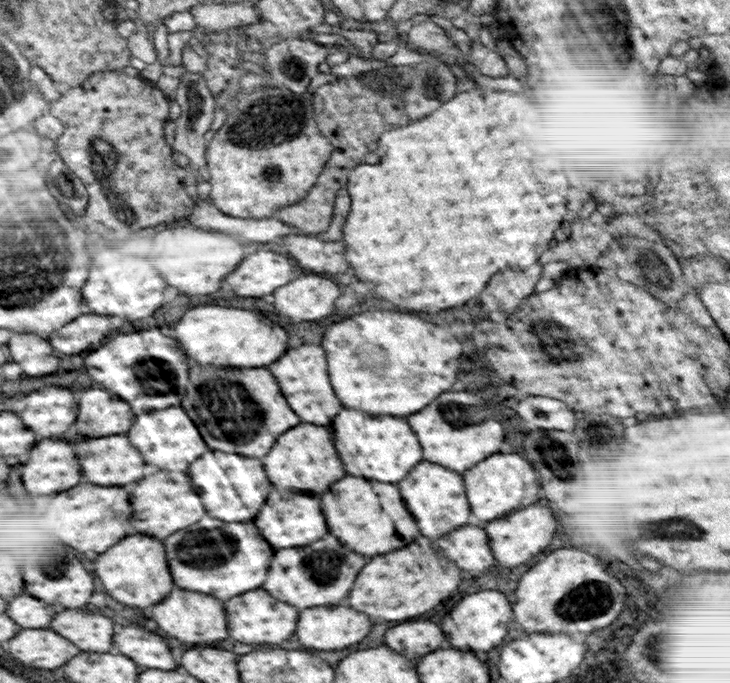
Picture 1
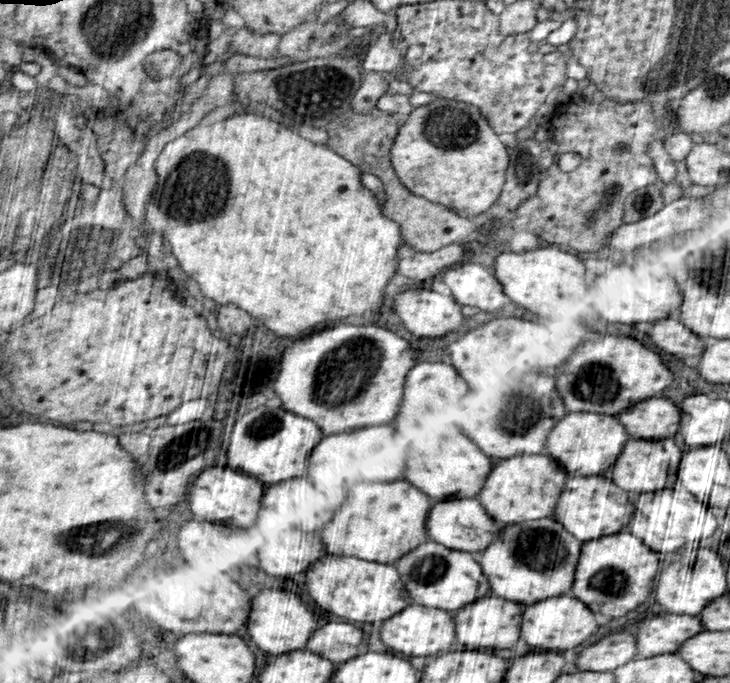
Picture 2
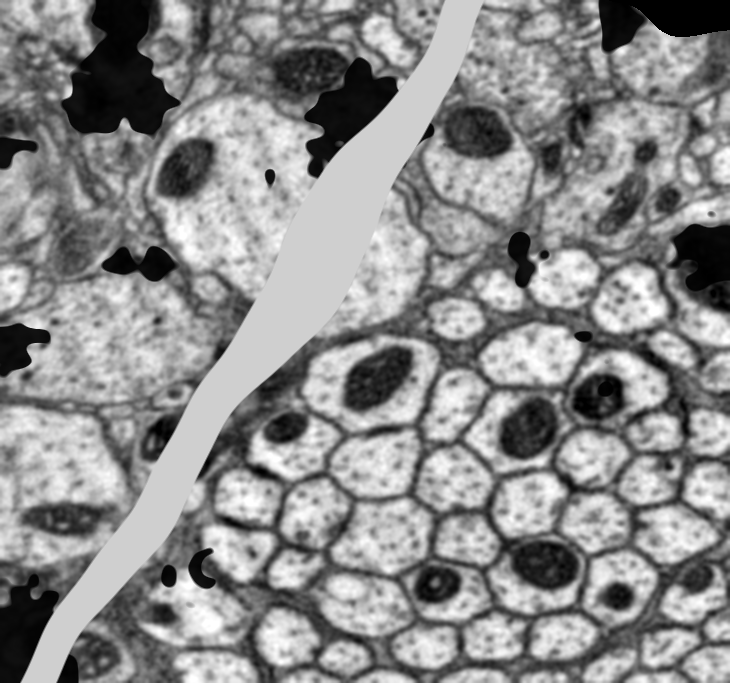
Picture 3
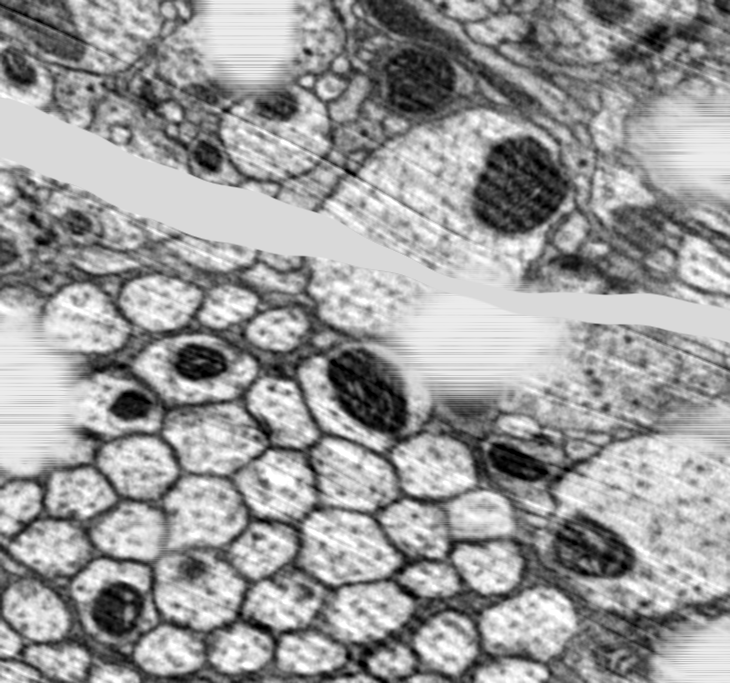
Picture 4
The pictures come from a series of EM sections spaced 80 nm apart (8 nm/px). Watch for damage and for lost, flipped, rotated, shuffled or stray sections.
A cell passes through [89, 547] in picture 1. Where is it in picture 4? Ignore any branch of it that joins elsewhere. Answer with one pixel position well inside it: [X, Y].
[56, 549]

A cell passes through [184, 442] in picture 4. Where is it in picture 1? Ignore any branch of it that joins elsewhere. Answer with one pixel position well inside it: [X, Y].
[237, 411]

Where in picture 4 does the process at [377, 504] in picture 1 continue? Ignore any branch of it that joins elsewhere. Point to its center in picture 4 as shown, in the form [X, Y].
[336, 548]

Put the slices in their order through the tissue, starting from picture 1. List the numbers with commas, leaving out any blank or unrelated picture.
1, 3, 2, 4

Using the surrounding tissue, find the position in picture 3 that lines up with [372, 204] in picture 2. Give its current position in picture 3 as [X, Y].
[408, 214]

